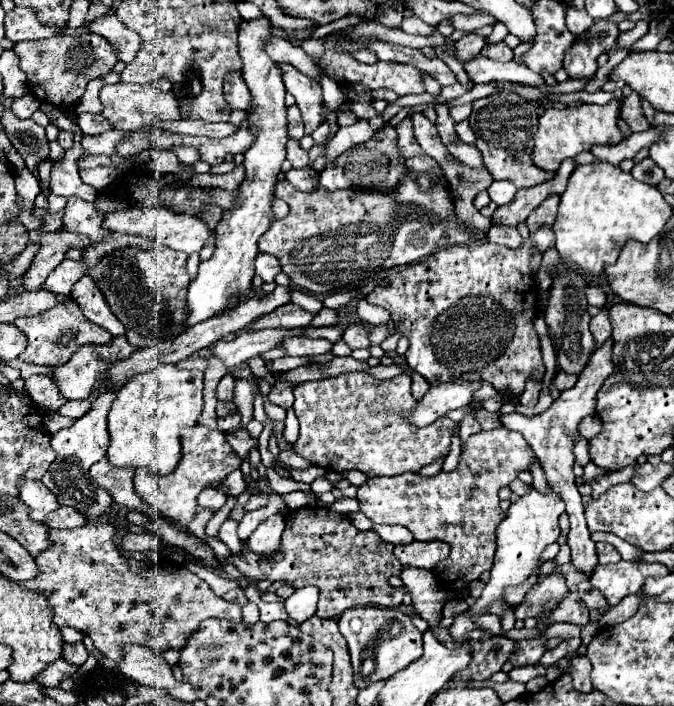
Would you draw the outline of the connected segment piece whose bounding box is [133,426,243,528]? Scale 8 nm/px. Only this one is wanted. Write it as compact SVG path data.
M195 426L195 428L187 428L187 432L181 432L181 460L171 474L155 476L155 472L147 472L147 468L137 468L133 476L133 484L135 484L135 492L143 498L143 502L147 502L157 512L161 512L163 516L175 520L181 528L185 528L195 516L199 492L205 486L223 480L227 474L237 470L241 462L243 460L237 454L233 454L221 430Z

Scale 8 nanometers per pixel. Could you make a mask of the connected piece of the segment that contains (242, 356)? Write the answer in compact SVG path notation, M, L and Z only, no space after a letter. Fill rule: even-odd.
M279 328L275 330L257 330L257 332L247 332L243 330L235 340L225 342L219 340L213 344L213 356L219 356L225 360L225 364L231 368L239 362L245 362L253 356L259 356L271 348L279 346L279 340L285 340L287 336L301 336L305 328L299 328L297 332L283 332Z

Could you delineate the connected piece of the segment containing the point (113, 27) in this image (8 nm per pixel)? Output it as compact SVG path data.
M101 16L95 22L91 22L89 28L91 28L91 32L107 38L117 48L119 60L123 60L125 64L129 64L129 60L135 60L135 56L141 48L141 40L135 32L131 32L115 16Z

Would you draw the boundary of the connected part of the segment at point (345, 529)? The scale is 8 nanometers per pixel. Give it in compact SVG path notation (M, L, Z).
M319 506L291 510L287 514L287 528L279 552L275 552L267 564L263 564L263 560L259 560L259 556L255 556L247 546L239 554L231 554L229 564L233 564L243 578L253 582L285 582L293 588L317 586L321 592L317 616L323 620L339 618L349 608L397 608L403 604L403 596L407 594L407 590L395 590L389 586L389 578L401 574L401 564L393 554L393 544L383 542L375 530L361 532L347 516Z

